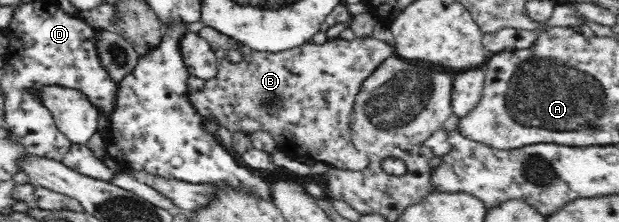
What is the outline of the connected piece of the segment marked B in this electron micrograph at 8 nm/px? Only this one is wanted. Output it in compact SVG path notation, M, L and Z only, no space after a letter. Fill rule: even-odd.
M202 27L198 34L211 45L218 62L216 77L206 81L202 90L191 90L192 104L207 121L217 121L232 133L241 131L248 136L252 132L266 130L274 136L279 151L294 159L324 162L347 173L368 165L367 155L351 143L349 121L356 94L364 79L385 57L396 55L390 44L372 36L350 41L338 37L328 39L321 45L310 41L292 49L272 53L253 50L212 27ZM234 49L242 53L242 61L238 63L232 63L228 59L228 53Z

